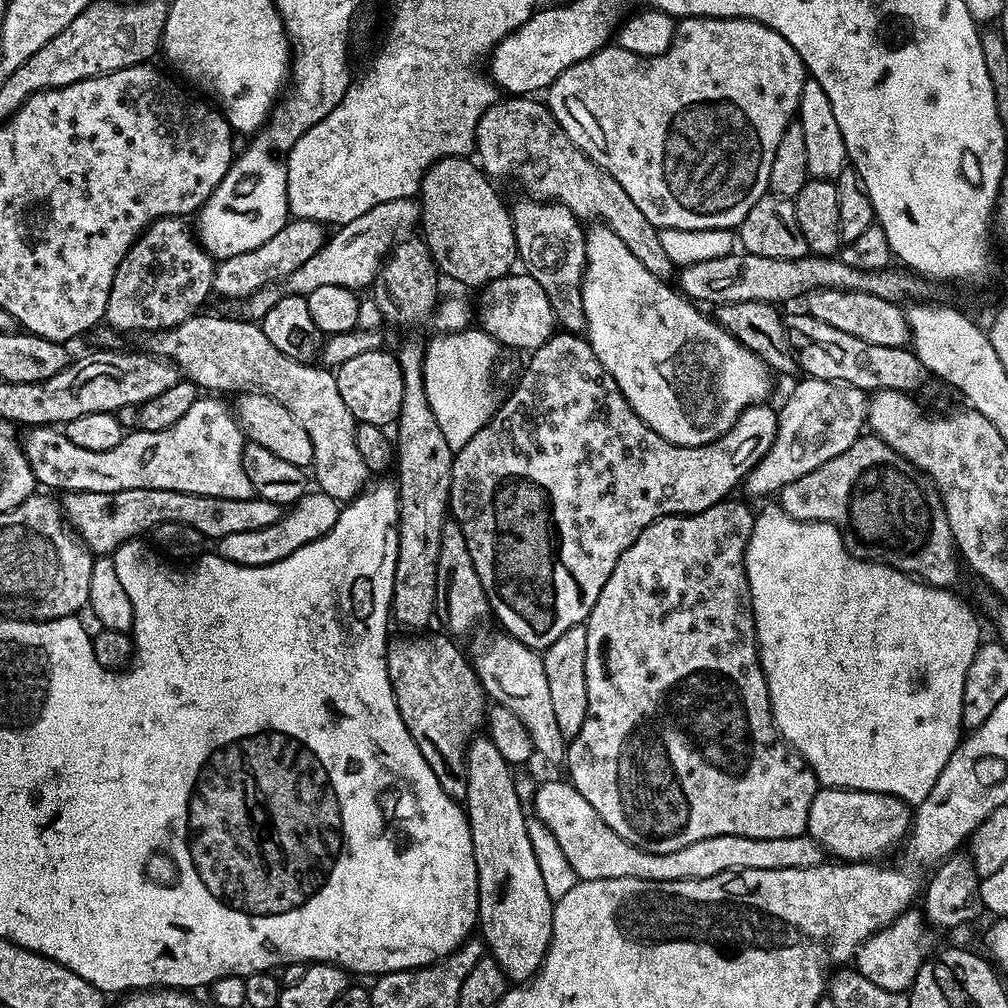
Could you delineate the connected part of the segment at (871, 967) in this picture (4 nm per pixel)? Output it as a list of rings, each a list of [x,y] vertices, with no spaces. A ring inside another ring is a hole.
[[[909,910],[896,917],[893,924],[878,930],[865,944],[856,949],[854,968],[863,974],[874,986],[891,992],[907,993],[912,987],[918,970],[929,955],[933,933],[930,925],[919,911]],[[928,952],[928,953],[927,953]]]

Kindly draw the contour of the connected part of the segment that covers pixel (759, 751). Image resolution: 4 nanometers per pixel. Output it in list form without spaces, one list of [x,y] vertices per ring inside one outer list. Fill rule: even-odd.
[[[725,498],[720,503],[707,508],[704,512],[694,513],[693,516],[663,516],[661,520],[656,520],[650,526],[646,526],[646,530],[642,530],[642,534],[638,534],[636,541],[622,554],[622,558],[618,558],[610,578],[606,578],[606,586],[602,586],[602,594],[598,598],[598,602],[594,602],[594,610],[586,621],[588,630],[586,634],[586,698],[588,699],[588,713],[586,714],[586,722],[582,722],[582,730],[578,730],[578,734],[567,741],[566,765],[568,764],[568,773],[566,773],[566,776],[578,790],[578,794],[582,794],[582,798],[586,798],[586,802],[590,802],[590,806],[594,806],[594,810],[598,810],[598,818],[602,818],[602,822],[606,822],[606,826],[610,826],[610,830],[614,830],[614,834],[626,838],[626,842],[630,842],[650,854],[670,854],[674,850],[682,850],[682,846],[702,842],[702,838],[714,838],[722,834],[734,834],[746,838],[794,838],[795,836],[805,835],[808,830],[810,802],[814,802],[814,794],[818,790],[818,781],[816,775],[812,772],[812,768],[788,745],[787,740],[776,729],[776,723],[772,717],[770,694],[766,686],[764,671],[760,665],[760,647],[756,645],[756,623],[752,617],[752,595],[748,585],[748,575],[744,569],[744,555],[746,554],[748,539],[752,534],[754,512],[753,509],[748,509],[742,501],[736,499]]]

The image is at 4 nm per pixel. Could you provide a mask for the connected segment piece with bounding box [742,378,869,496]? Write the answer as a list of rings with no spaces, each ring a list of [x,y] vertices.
[[[804,378],[801,381],[789,394],[788,401],[779,405],[780,421],[774,446],[744,478],[743,491],[752,496],[779,494],[790,482],[802,478],[802,474],[810,474],[822,462],[830,462],[830,458],[838,458],[838,454],[850,450],[865,431],[869,397],[864,389],[837,384],[834,380]]]

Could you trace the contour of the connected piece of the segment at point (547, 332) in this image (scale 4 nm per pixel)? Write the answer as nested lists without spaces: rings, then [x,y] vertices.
[[[509,274],[483,285],[478,308],[478,324],[505,349],[517,348],[523,354],[531,354],[557,331],[556,315],[550,306],[550,298],[538,282],[527,274]]]

